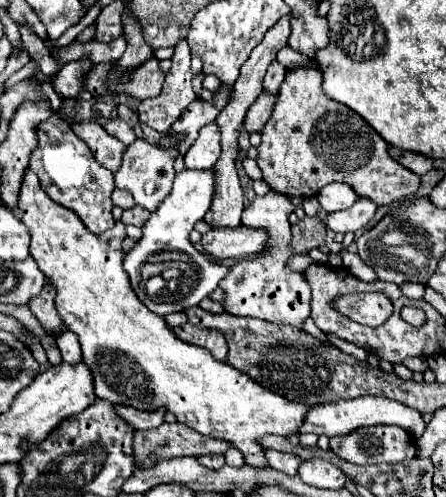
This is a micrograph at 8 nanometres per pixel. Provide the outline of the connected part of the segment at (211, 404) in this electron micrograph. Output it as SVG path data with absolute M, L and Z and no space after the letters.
M27 171L23 177L17 209L21 213L21 221L27 225L31 233L31 257L37 261L39 269L47 275L47 279L57 289L57 297L55 297L57 313L63 319L65 327L77 333L79 337L83 349L83 361L89 365L95 377L95 395L99 399L117 405L131 405L143 411L165 407L167 411L175 413L179 423L185 423L191 429L205 433L209 437L231 441L245 455L245 461L255 467L267 465L263 451L257 445L259 437L269 433L283 437L297 433L297 427L301 425L307 413L305 405L281 399L279 395L265 391L253 379L249 379L249 375L237 371L225 361L213 359L213 355L209 355L207 349L177 339L177 335L169 329L163 317L157 317L149 309L145 309L145 305L133 293L129 285L129 277L121 267L121 259L123 259L121 241L125 239L125 225L121 221L115 223L113 229L101 235L89 233L87 227L83 227L83 221L79 219L77 213L49 199L49 195L41 189L39 179L33 171Z

